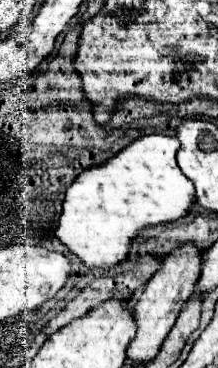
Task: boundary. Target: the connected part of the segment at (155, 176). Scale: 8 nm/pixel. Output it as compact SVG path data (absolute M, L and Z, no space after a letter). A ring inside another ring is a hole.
M162 133L144 135L134 143L130 143L124 151L120 151L108 163L82 171L66 191L64 211L60 215L56 237L92 269L94 267L112 269L122 261L126 261L132 239L136 239L144 227L182 219L190 213L196 201L190 179L180 171L176 163L178 149L180 149L180 141L172 135L162 135Z

